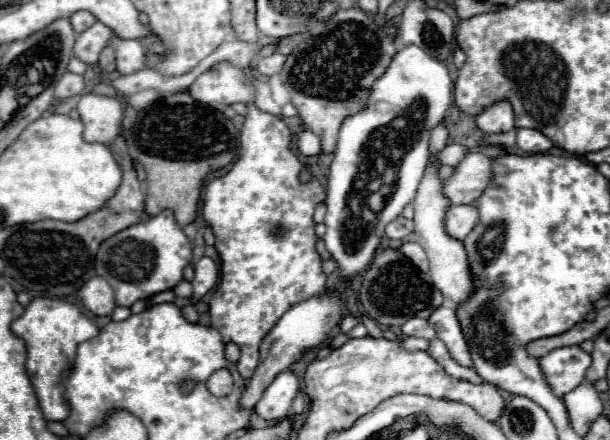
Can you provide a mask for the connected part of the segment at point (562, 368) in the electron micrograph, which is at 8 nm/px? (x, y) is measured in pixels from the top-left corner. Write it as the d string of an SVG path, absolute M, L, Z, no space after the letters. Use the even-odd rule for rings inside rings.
M561 347L539 359L545 379L555 389L555 395L563 397L575 389L591 365L591 355L581 347Z

